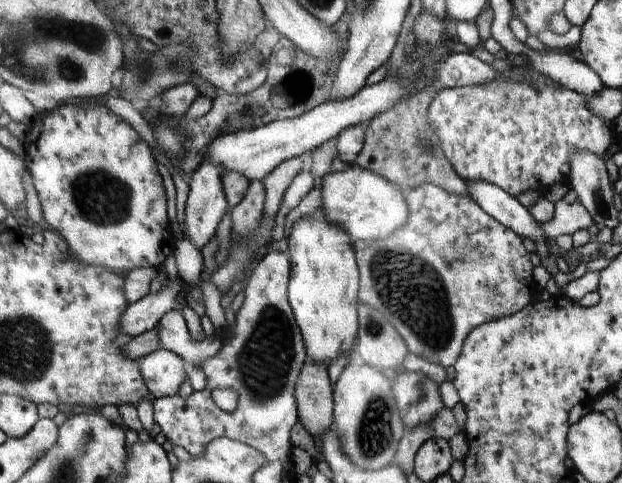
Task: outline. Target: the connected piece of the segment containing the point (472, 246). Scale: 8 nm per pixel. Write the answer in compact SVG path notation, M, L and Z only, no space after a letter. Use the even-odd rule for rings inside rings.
M431 183L421 184L415 188L405 188L401 191L405 195L405 200L408 201L408 222L385 240L356 240L354 242L356 261L360 267L360 301L361 304L369 304L371 308L377 309L377 312L392 322L397 332L404 337L405 344L408 345L408 352L427 360L427 362L441 364L447 368L447 366L453 366L459 362L459 354L463 354L461 346L464 346L463 342L477 326L515 315L527 307L531 298L535 298L533 296L533 288L535 288L533 266L531 266L529 254L523 246L523 240L513 232L513 229L507 228L500 221L489 216L489 213L486 213L476 201L472 200L472 197L457 196L456 193L445 192L445 189Z

